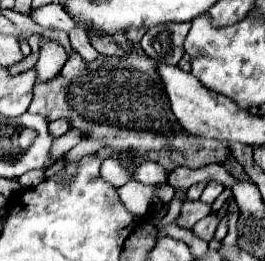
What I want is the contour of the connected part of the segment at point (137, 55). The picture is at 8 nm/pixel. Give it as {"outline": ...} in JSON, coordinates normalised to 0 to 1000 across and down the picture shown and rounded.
{"outline":[[[513,188],[468,226],[370,218],[347,241],[325,241],[279,203],[211,303],[136,326],[106,425],[158,433],[181,464],[249,448],[272,487],[309,494],[340,525],[400,525],[400,563],[536,594],[513,617],[460,625],[491,655],[558,609],[611,625],[626,663],[642,663],[679,632],[755,648],[792,625],[838,625],[868,602],[853,563],[823,563],[823,540],[740,525],[687,494],[642,425],[604,295],[589,295],[589,234],[551,218],[536,188]]]}

